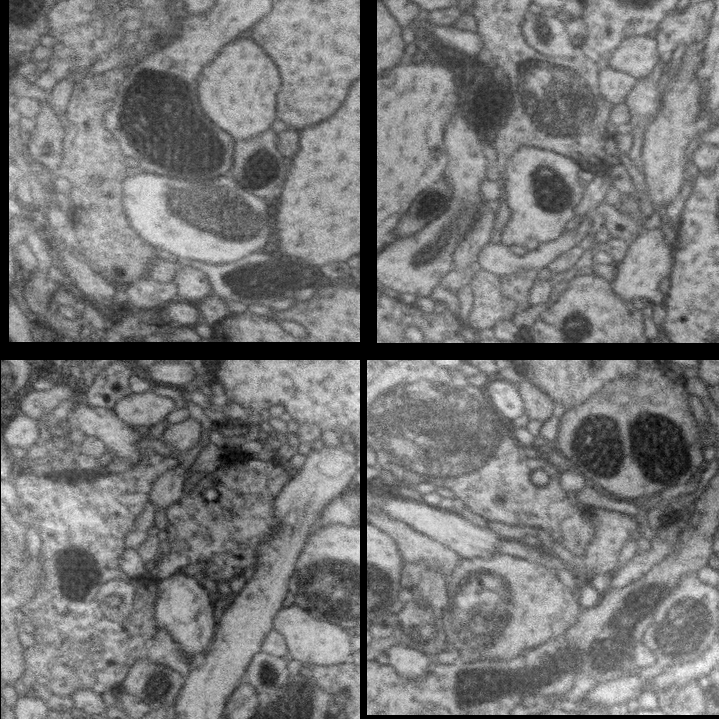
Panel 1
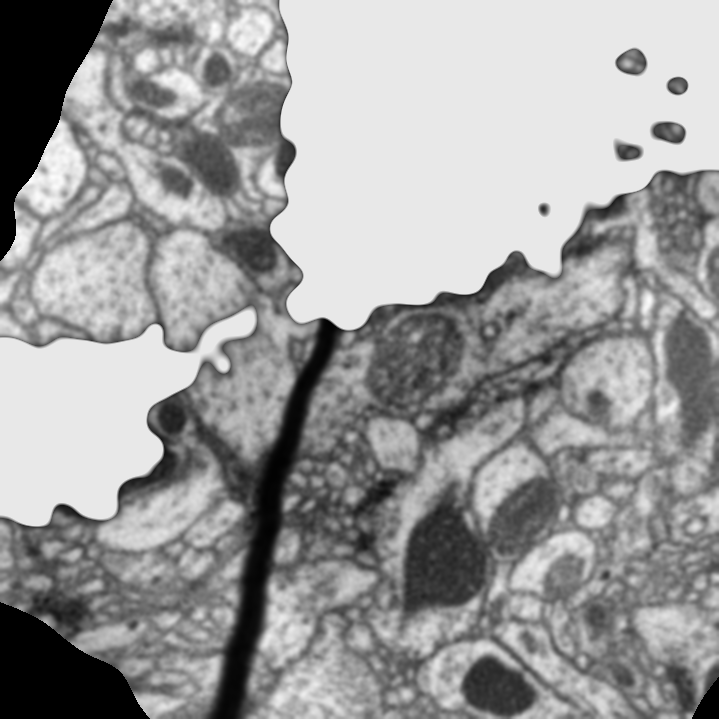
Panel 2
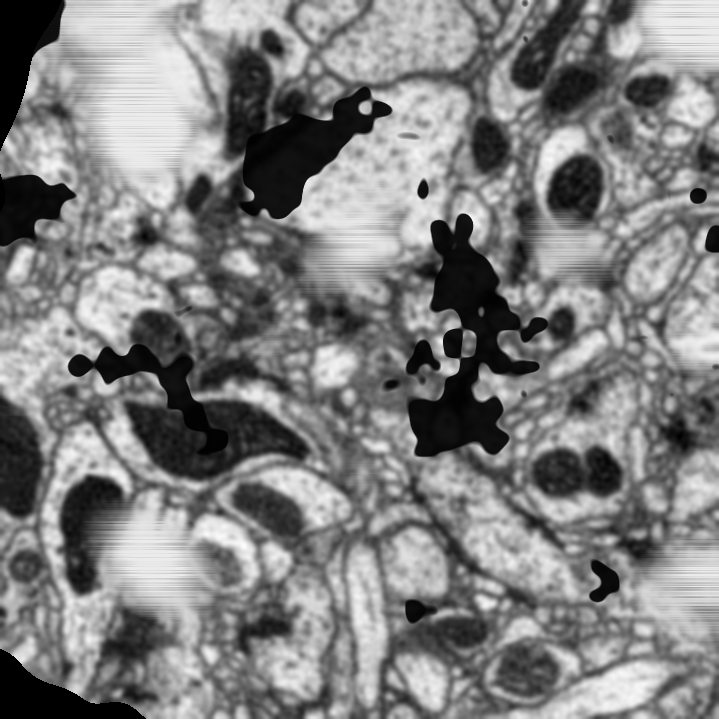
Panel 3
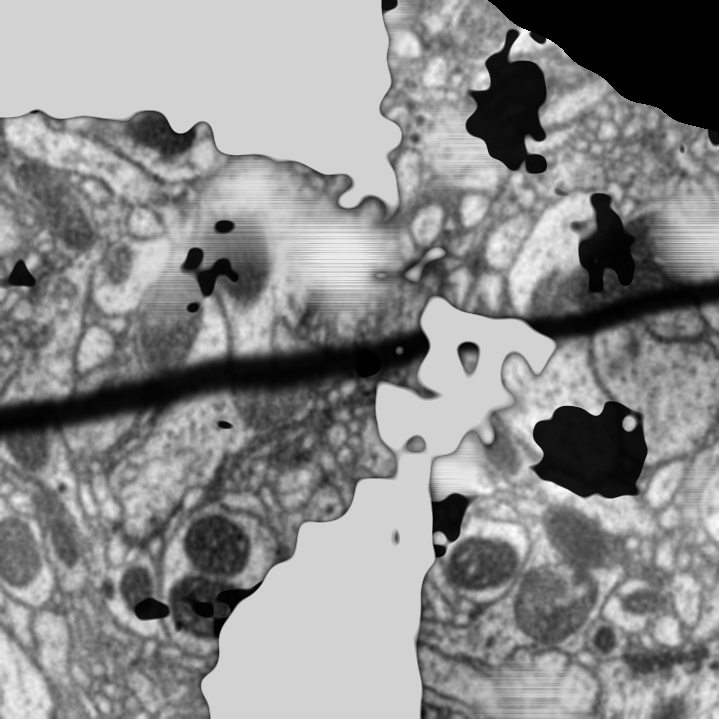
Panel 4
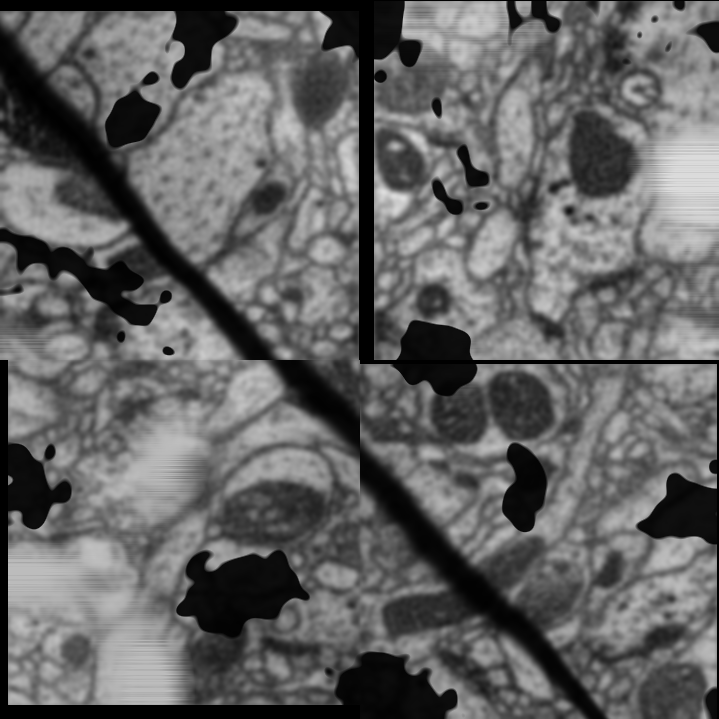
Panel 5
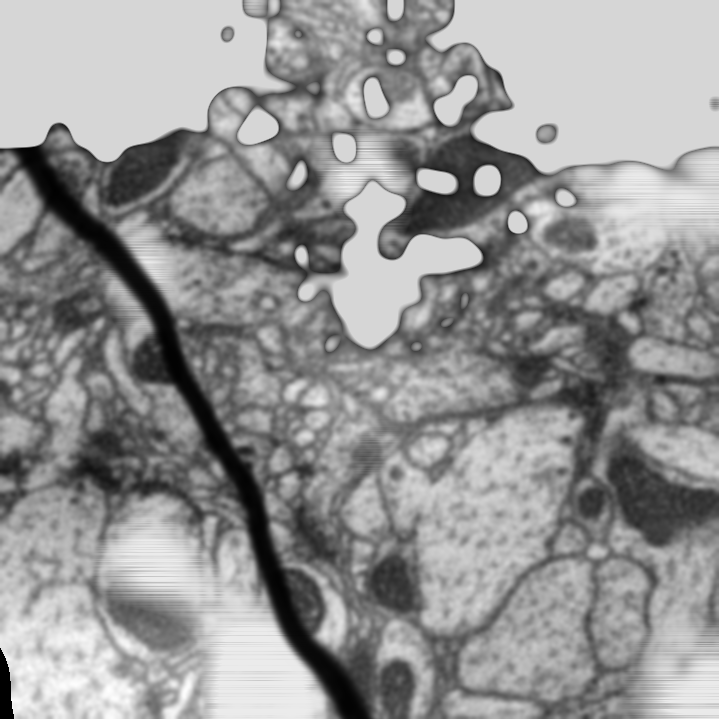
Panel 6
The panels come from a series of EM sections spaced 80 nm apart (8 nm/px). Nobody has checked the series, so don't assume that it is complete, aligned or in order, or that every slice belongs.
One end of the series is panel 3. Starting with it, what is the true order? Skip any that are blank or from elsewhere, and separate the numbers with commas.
3, 6, 2, 4, 5, 1

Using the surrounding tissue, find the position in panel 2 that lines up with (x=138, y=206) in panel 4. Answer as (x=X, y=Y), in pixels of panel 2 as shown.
(x=530, y=625)

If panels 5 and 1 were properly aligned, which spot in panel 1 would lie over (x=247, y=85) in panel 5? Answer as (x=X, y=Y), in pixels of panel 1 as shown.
(x=424, y=85)

